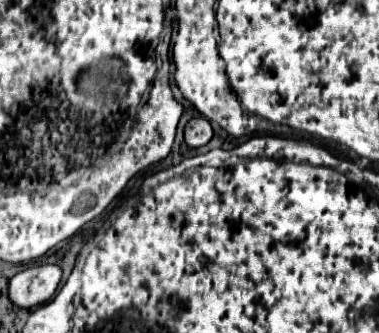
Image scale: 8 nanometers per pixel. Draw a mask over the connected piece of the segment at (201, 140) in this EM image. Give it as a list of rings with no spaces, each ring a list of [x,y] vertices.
[[[190,119],[184,129],[184,139],[188,147],[202,147],[212,139],[212,127],[206,119]]]

